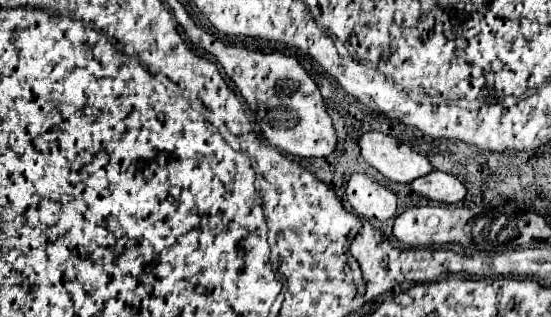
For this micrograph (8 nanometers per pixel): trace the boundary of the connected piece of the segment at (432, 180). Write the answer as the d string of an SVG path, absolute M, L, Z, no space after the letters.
M434 170L428 176L414 180L412 188L416 194L444 204L456 204L466 196L466 186L456 176L440 170Z

